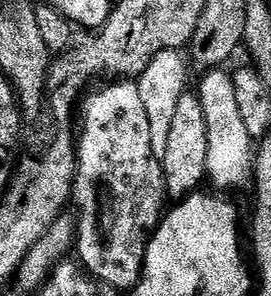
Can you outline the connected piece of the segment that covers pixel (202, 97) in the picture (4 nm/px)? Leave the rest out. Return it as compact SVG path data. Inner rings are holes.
M211 70L205 75L201 77L202 80L198 84L198 88L196 87L196 95L198 98L198 101L200 102L200 106L202 107L203 114L204 114L204 126L206 127L206 142L208 144L208 156L206 158L206 175L208 177L209 183L214 183L216 187L215 189L218 190L226 190L222 188L242 188L251 183L252 180L252 141L250 139L250 135L248 134L248 130L244 127L244 118L240 118L240 109L238 108L238 105L236 103L236 90L234 86L234 80L231 76L231 73L228 71L226 73L226 70Z

